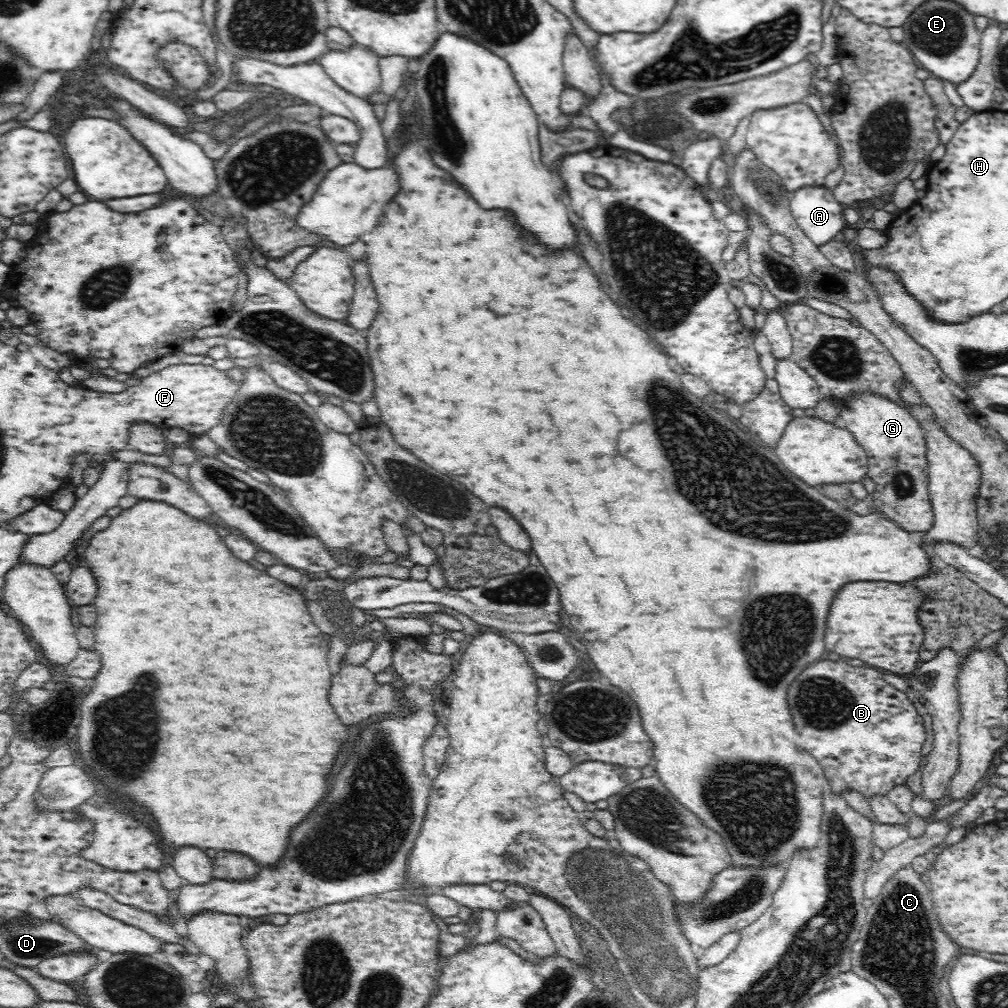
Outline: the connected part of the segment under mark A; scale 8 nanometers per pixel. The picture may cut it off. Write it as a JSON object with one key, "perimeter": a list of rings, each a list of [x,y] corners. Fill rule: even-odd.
{"perimeter":[[[806,186],[791,193],[789,202],[794,224],[818,248],[841,236],[845,207],[836,201],[831,190]]]}

